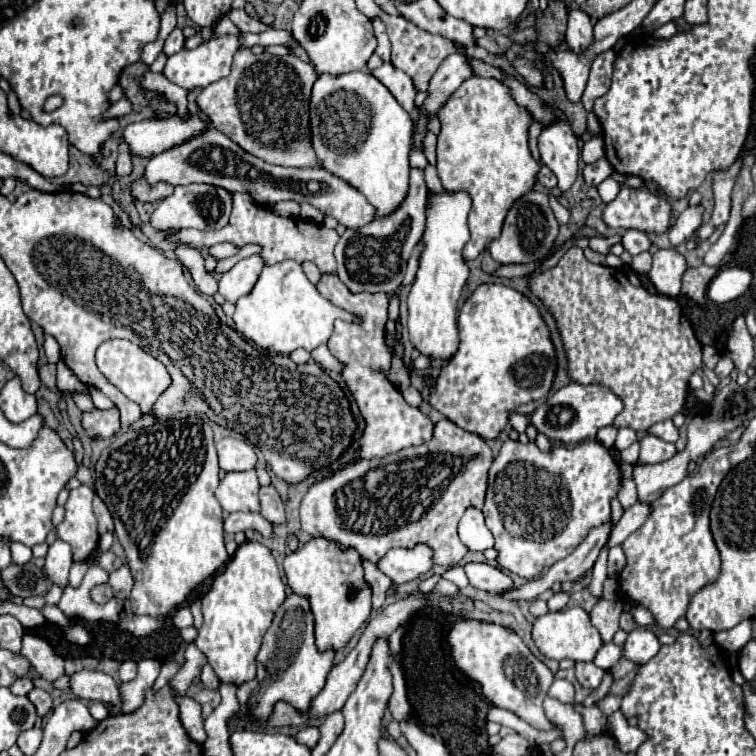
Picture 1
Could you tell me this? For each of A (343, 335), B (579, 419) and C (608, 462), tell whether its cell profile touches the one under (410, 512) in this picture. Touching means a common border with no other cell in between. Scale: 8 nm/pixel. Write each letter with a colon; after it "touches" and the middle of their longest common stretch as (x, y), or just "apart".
A: touches (403, 448)
B: apart
C: touches (487, 483)

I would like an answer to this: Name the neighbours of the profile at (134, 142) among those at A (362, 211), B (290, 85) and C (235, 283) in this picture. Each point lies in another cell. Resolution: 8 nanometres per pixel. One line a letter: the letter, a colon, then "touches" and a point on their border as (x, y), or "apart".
A: touches (183, 142)
B: touches (207, 119)
C: apart

